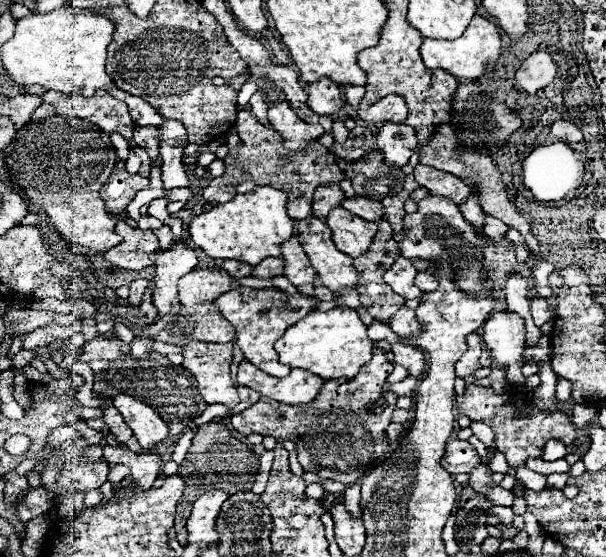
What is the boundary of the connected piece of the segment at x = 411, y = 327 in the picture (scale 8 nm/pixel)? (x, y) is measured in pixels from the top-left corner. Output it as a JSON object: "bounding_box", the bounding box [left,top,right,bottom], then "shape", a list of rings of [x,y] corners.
{"bounding_box":[389,306,421,334],"shape":[[[401,306],[401,308],[391,316],[389,326],[391,326],[391,330],[397,332],[397,334],[413,334],[413,332],[421,330],[415,312],[409,310],[407,306]]]}

